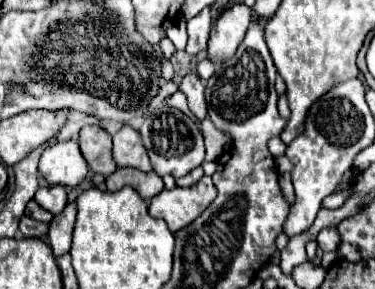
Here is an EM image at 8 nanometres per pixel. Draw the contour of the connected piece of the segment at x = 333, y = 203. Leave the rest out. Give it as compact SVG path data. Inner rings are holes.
M352 184L341 192L332 193L331 195L327 196L322 202L322 207L337 209L342 206L343 203L351 196L351 186Z

